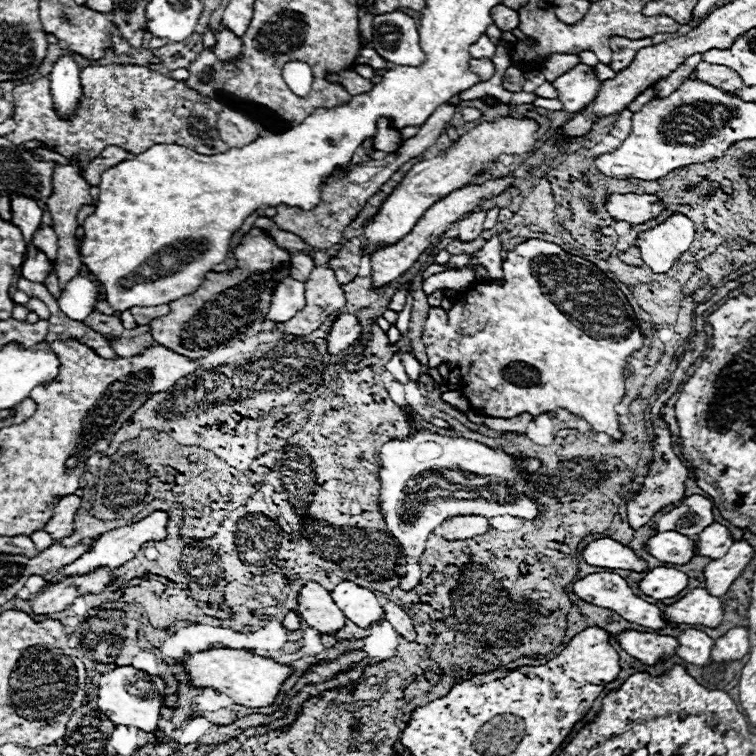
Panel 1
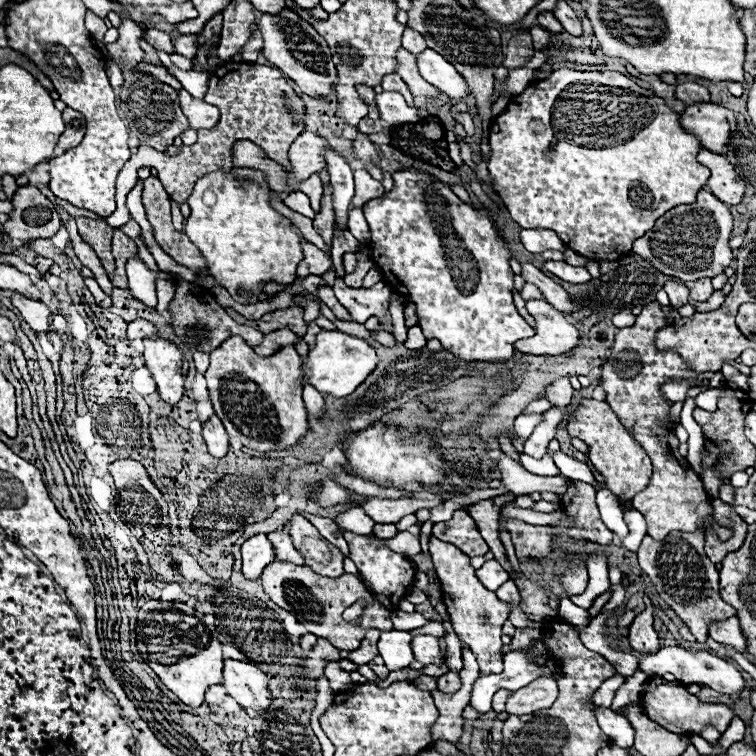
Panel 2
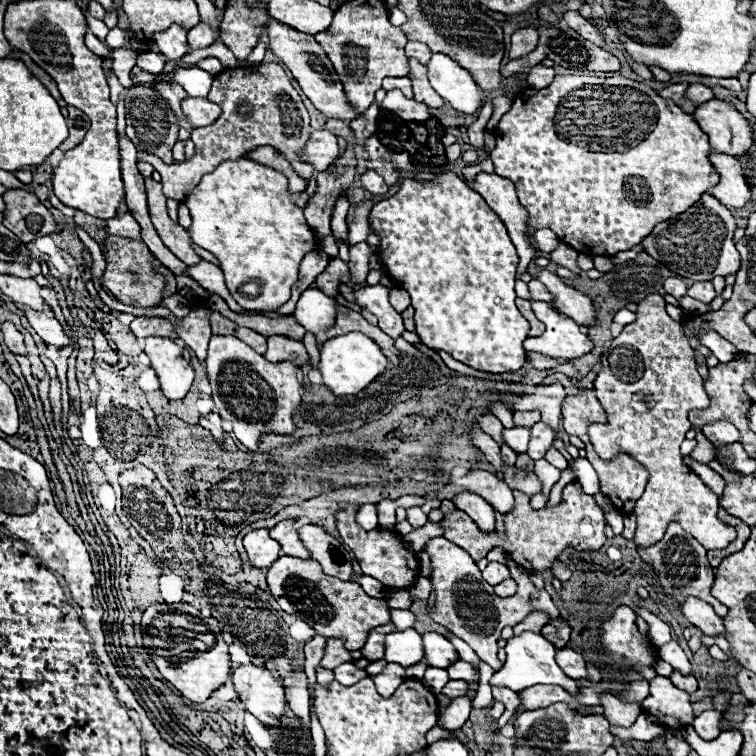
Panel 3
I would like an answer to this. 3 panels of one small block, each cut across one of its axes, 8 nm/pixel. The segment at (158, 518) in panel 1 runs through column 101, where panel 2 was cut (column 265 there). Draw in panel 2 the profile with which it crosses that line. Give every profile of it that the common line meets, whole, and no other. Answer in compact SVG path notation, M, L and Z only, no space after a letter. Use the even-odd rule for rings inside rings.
M256 534L256 536L248 538L242 544L240 554L242 554L242 574L248 580L260 578L260 572L274 560L272 544L268 542L268 538L264 534Z

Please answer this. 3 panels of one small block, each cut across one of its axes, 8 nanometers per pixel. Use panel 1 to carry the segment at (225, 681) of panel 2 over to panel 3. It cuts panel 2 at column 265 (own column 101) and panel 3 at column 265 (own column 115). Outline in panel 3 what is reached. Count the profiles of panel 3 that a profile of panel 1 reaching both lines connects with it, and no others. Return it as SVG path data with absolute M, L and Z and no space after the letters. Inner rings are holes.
M254 664L236 666L232 670L232 684L248 712L268 726L280 726L280 718L286 708L284 688L266 668L258 668Z

